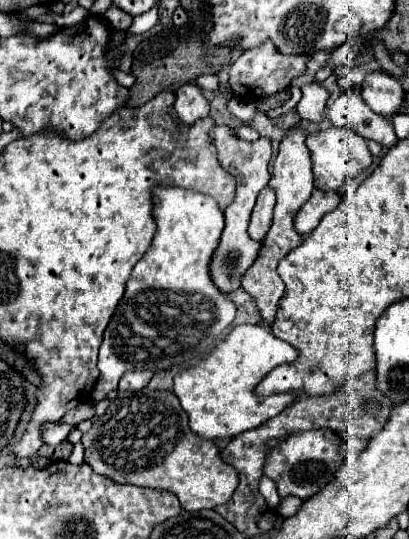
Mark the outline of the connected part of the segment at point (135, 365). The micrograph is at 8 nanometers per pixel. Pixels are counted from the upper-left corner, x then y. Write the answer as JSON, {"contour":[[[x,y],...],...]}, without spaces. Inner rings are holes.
{"contour":[[[153,186],[153,218],[157,222],[157,232],[153,238],[151,248],[145,252],[145,256],[135,264],[125,294],[105,330],[105,338],[99,350],[99,370],[101,378],[93,389],[92,398],[96,402],[106,399],[109,390],[117,390],[117,384],[121,376],[129,370],[167,370],[171,366],[191,366],[193,362],[199,362],[213,350],[221,334],[229,328],[229,324],[235,318],[235,304],[229,300],[229,296],[221,294],[211,278],[209,278],[209,258],[213,254],[213,248],[217,248],[217,242],[221,238],[225,218],[219,204],[201,192],[185,190],[177,186]],[[139,314],[151,314],[151,324],[143,322]]]}

